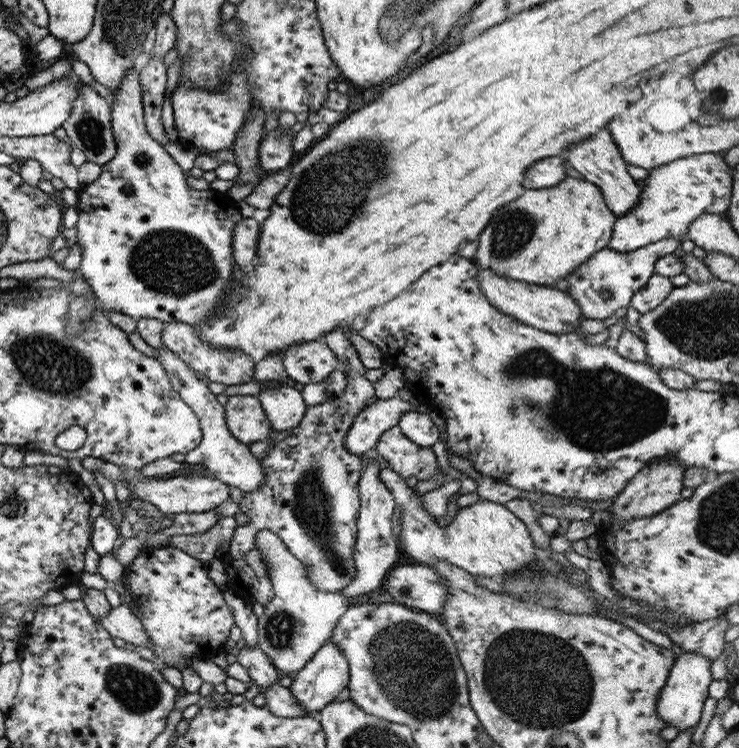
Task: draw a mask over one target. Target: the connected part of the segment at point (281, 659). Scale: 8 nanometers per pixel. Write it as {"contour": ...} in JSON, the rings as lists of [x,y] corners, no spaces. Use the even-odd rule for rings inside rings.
{"contour":[[[257,530],[255,545],[261,553],[261,561],[267,565],[267,577],[273,587],[273,596],[265,602],[263,613],[257,617],[258,650],[280,674],[297,673],[331,637],[335,622],[351,601],[341,590],[315,590],[307,578],[307,566],[301,564],[273,532]]]}

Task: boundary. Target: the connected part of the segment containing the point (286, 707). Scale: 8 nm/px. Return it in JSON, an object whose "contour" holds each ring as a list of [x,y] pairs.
{"contour":[[[273,684],[265,689],[258,688],[259,693],[262,693],[265,699],[265,707],[271,714],[280,718],[294,717],[313,717],[316,719],[316,714],[302,710],[300,705],[294,700],[289,689]]]}

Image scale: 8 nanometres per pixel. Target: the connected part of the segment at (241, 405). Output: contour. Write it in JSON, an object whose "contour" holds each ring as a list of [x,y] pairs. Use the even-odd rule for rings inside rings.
{"contour":[[[251,395],[228,396],[223,408],[227,430],[240,444],[248,447],[254,442],[265,441],[274,431],[258,398]]]}

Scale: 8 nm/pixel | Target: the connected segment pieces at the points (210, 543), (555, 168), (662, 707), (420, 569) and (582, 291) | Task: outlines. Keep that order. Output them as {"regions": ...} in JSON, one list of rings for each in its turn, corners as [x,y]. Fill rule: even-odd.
{"regions":[[[[225,517],[201,534],[171,536],[167,538],[167,546],[177,547],[191,557],[207,563],[214,557],[214,551],[223,540],[231,540],[235,526],[233,517]]],[[[555,156],[555,158],[545,158],[545,160],[531,164],[525,170],[523,188],[531,188],[531,190],[535,188],[537,190],[537,188],[545,189],[557,186],[566,178],[563,161],[561,156]]],[[[680,652],[673,661],[665,685],[659,691],[654,703],[654,712],[666,726],[677,728],[677,732],[685,732],[693,728],[701,718],[703,702],[708,697],[708,685],[712,682],[709,666],[711,662],[701,656]]],[[[412,561],[398,563],[384,578],[386,592],[414,610],[438,612],[445,604],[447,583],[433,568]]],[[[663,238],[631,252],[615,252],[608,247],[597,250],[587,261],[581,262],[567,278],[567,294],[575,300],[581,310],[581,317],[603,320],[609,318],[617,309],[628,307],[633,294],[637,292],[654,273],[654,262],[665,254],[672,253],[680,242],[673,238]],[[601,290],[609,290],[609,300],[601,298]]]]}

